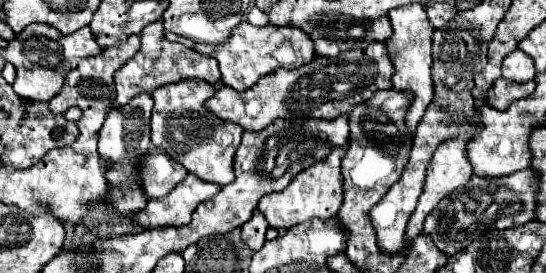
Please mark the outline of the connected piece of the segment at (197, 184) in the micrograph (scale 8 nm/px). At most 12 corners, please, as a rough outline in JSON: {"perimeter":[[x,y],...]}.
{"perimeter":[[187,175],[131,215],[143,229],[181,227],[221,187]]}

